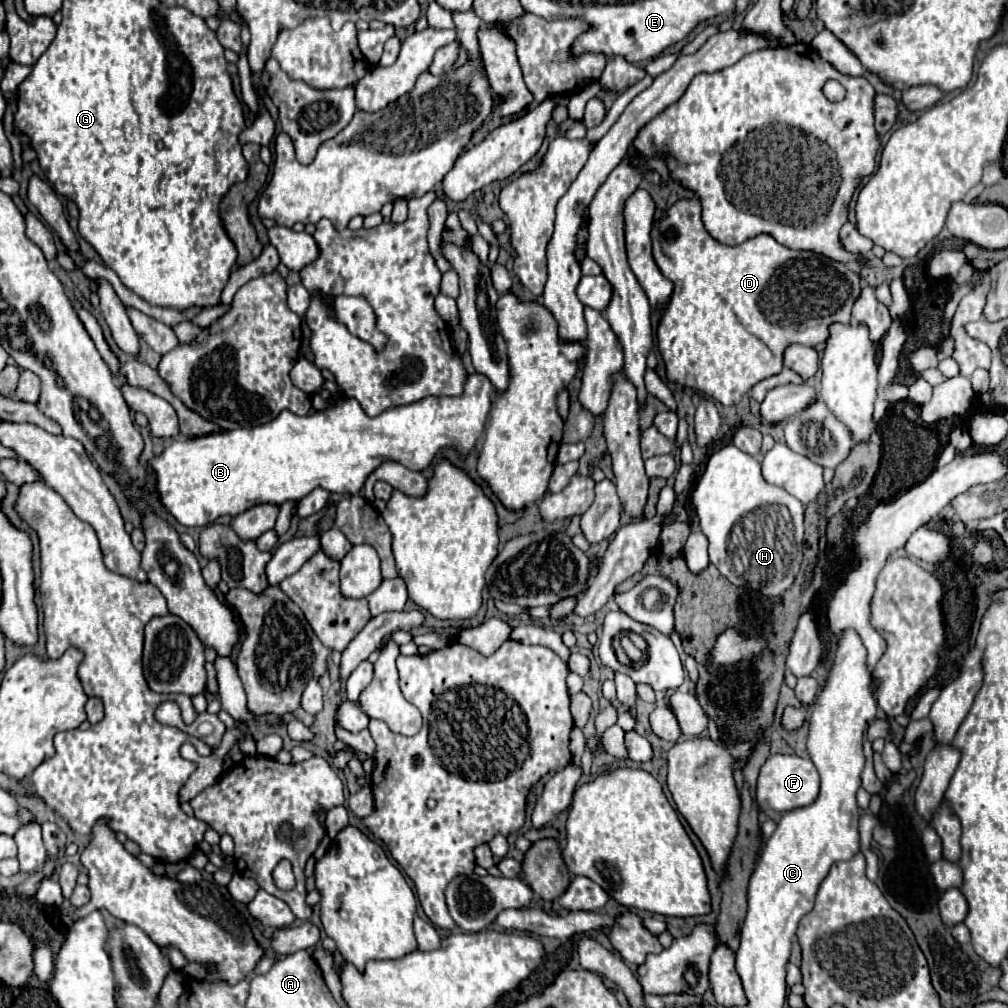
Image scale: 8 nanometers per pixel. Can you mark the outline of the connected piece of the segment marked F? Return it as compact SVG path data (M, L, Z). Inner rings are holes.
M772 754L760 768L758 786L756 786L756 802L762 810L778 810L778 812L808 806L818 796L818 784L820 784L818 772L810 760L800 758L796 754L792 756Z

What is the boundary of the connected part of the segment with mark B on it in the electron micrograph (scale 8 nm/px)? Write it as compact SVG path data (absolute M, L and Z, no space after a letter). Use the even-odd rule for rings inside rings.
M472 374L464 384L464 394L458 398L428 396L414 404L386 410L374 418L370 418L354 398L342 398L338 406L312 416L296 416L284 410L278 418L262 426L174 440L150 464L158 474L158 494L162 504L184 526L206 526L222 514L242 514L256 504L268 502L280 506L286 500L300 500L316 486L336 494L358 494L368 474L386 460L400 462L410 470L424 470L444 446L454 446L466 456L484 430L490 412L490 392L490 380L482 374Z

